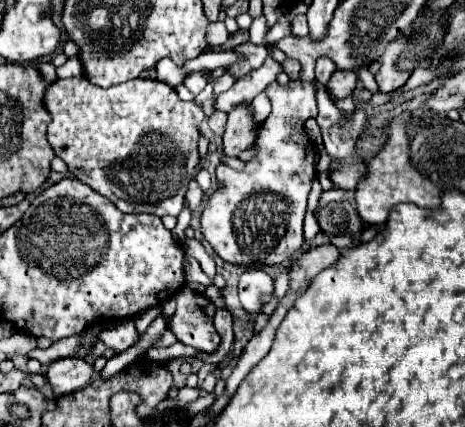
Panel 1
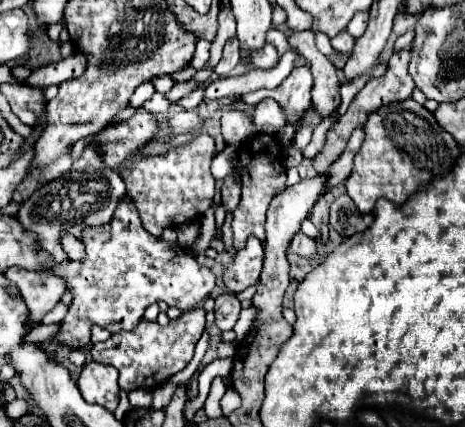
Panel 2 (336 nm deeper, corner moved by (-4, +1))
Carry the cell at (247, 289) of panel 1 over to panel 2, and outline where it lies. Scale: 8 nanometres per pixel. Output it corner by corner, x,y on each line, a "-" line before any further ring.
249,237
245,249
237,251
233,257
233,263
225,267
223,281
233,293
241,293
243,289
257,285
257,279
261,275
261,263
263,263
263,245
257,237

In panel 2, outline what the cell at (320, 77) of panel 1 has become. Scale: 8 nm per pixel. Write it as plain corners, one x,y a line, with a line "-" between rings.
341,31
339,35
335,35
335,37
331,39
331,45
333,45
335,53
339,53
339,55
349,53
349,51
353,49
353,43
355,43
355,39
353,39
349,33
345,33
345,31

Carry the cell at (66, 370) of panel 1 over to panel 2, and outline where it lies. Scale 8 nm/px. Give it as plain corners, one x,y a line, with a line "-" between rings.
97,361
85,363
77,379
77,387
83,399
89,403
99,403
111,411
115,411
115,407
119,405
117,369
111,365
103,365

